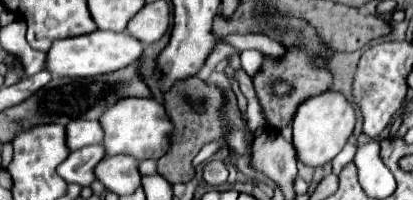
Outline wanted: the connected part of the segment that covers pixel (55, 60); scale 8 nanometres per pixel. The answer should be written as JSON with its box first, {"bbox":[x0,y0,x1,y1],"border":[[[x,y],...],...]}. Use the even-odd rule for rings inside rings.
{"bbox":[45,31,143,77],"border":[[[93,31],[87,35],[71,37],[55,41],[53,47],[47,53],[47,65],[45,69],[53,75],[69,75],[69,77],[93,77],[109,71],[117,71],[121,67],[127,67],[129,63],[137,61],[143,53],[143,45],[139,39],[133,39],[127,33],[111,33],[111,31]]]}

